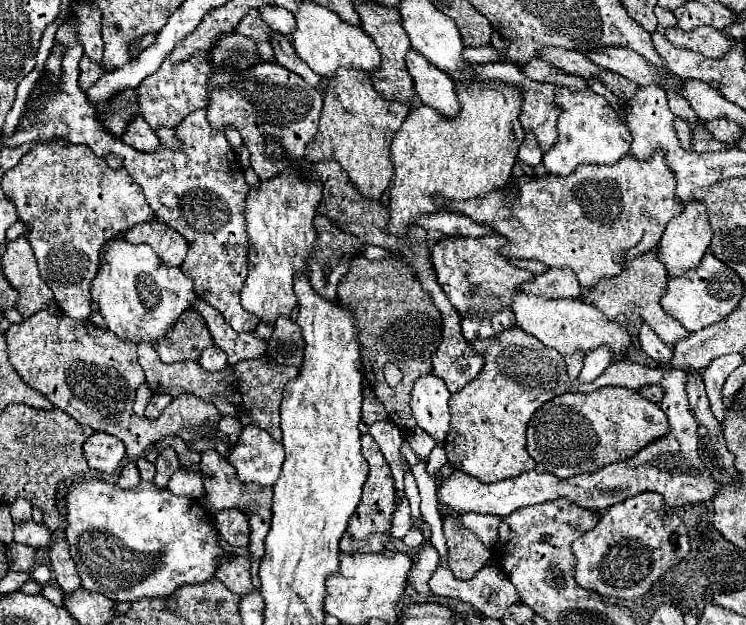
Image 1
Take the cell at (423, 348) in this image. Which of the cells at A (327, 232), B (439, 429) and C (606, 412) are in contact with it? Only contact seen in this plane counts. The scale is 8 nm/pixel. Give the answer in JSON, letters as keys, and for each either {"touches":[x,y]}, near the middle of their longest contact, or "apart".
{"A":{"touches":[344,274]},"B":{"touches":[410,397]},"C":"apart"}

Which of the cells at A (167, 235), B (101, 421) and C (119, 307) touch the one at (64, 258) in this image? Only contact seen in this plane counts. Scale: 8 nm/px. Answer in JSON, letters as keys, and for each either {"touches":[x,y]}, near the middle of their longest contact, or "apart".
{"A":{"touches":[138,224]},"B":{"touches":[68,316]},"C":{"touches":[93,278]}}

